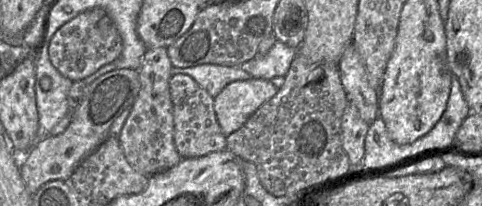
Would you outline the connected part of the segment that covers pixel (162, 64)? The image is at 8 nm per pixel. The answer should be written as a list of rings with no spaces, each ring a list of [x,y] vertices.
[[[167,48],[147,49],[138,69],[139,93],[118,136],[128,163],[137,172],[148,177],[166,171],[182,160],[174,144],[173,103],[169,88],[171,68]]]

